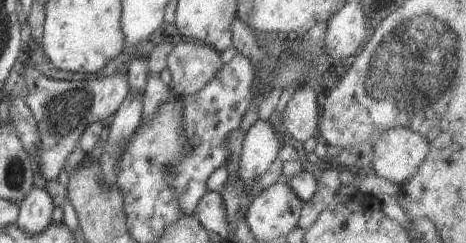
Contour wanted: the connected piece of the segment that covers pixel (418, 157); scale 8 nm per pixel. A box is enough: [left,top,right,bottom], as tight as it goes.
[372,127,435,185]

